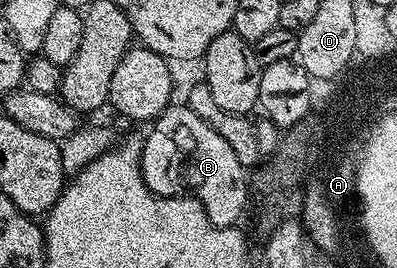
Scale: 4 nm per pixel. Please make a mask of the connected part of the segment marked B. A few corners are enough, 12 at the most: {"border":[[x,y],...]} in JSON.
{"border":[[193,109],[150,124],[139,167],[214,227],[249,207],[249,171]]}

